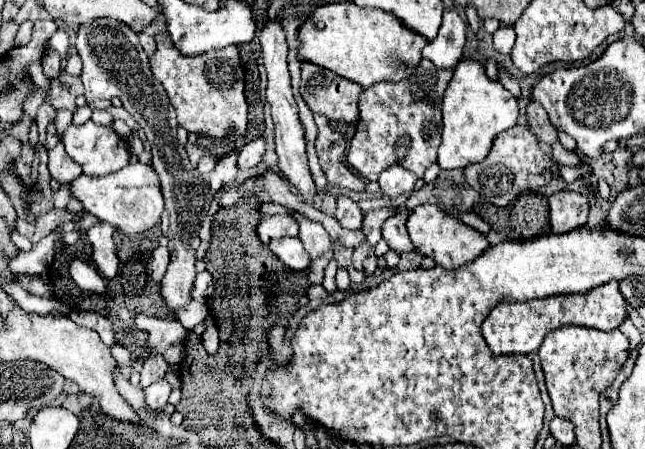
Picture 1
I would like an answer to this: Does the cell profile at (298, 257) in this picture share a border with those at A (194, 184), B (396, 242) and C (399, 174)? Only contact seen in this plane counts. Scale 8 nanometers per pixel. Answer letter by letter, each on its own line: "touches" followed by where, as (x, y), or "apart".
A: apart
B: apart
C: apart

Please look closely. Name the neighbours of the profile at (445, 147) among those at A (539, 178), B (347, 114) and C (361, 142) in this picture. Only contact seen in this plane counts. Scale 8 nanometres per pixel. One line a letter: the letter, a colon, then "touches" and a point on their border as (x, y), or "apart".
A: touches (491, 147)
B: apart
C: touches (442, 116)

